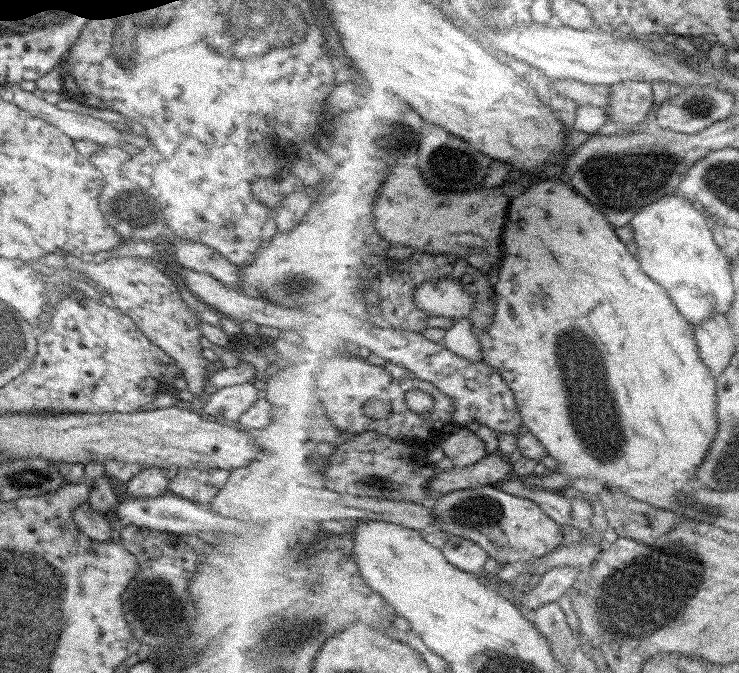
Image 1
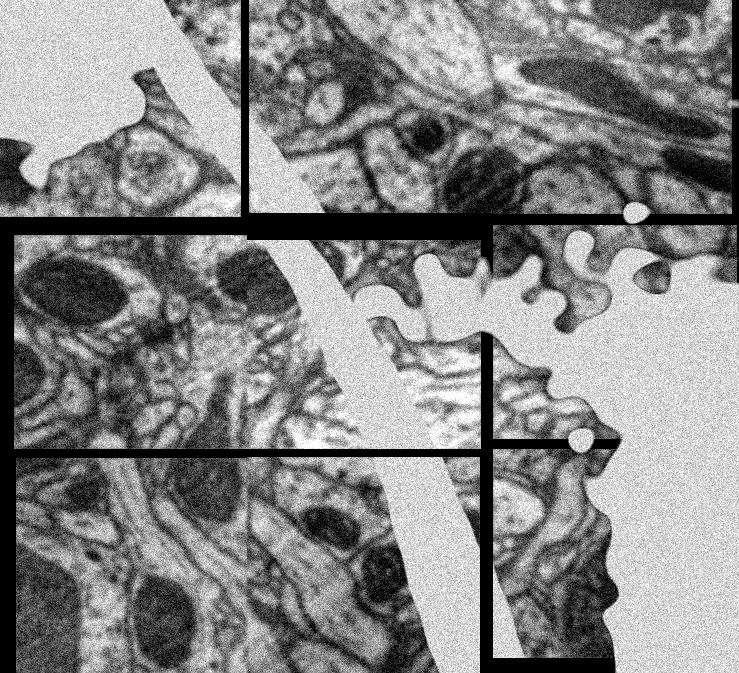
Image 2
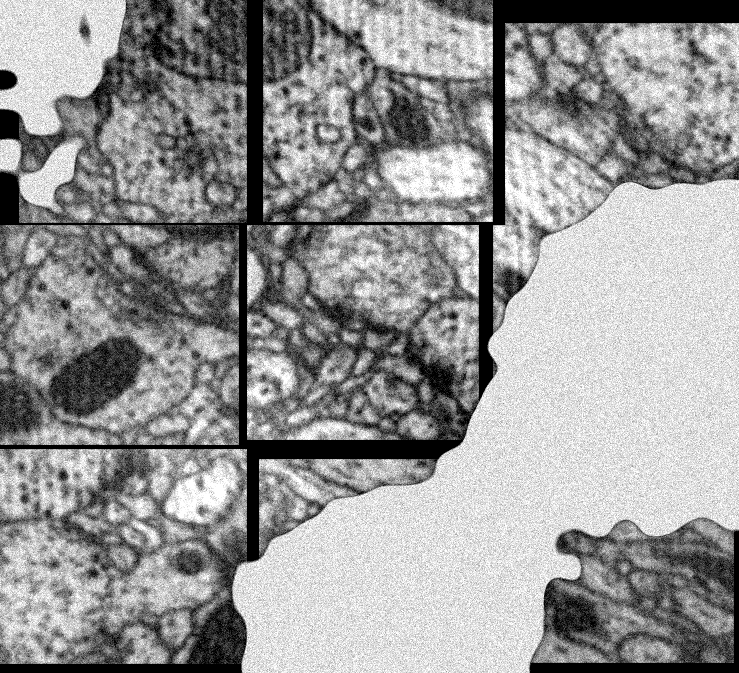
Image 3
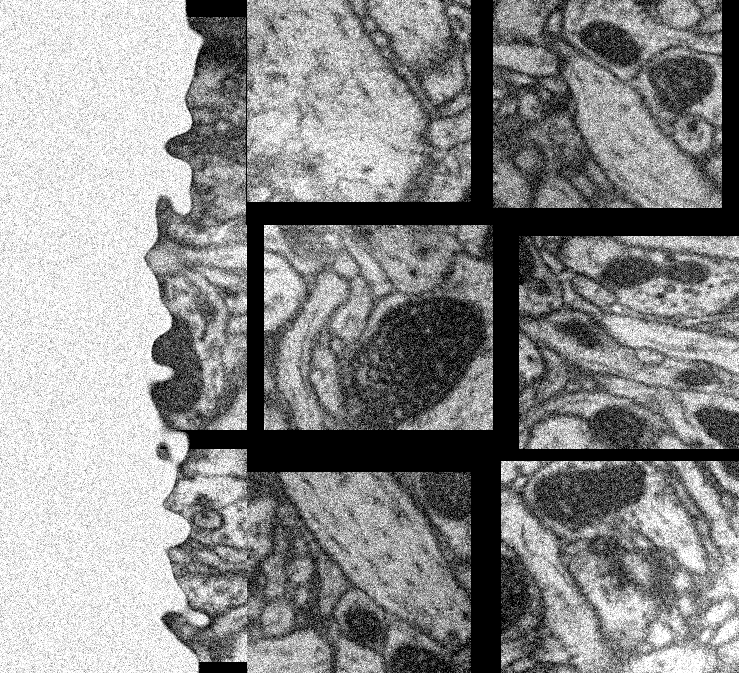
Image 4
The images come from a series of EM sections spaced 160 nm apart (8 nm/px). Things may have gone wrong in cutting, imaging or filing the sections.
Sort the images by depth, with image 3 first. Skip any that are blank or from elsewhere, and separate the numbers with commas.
3, 1, 4, 2

